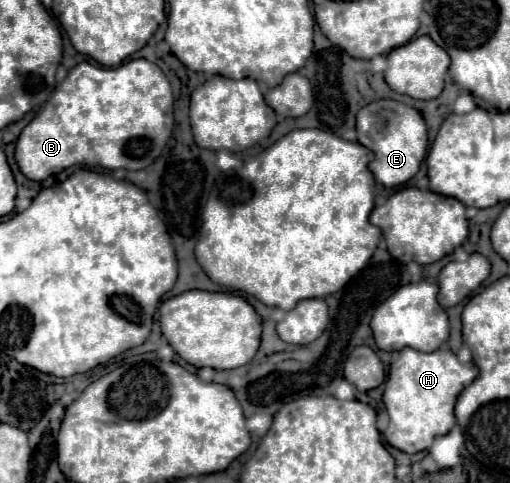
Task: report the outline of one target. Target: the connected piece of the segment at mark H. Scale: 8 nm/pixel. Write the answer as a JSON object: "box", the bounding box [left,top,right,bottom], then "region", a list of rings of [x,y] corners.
{"box":[383,347,479,453],"region":[[[405,347],[399,351],[399,357],[389,367],[389,379],[383,393],[383,403],[389,415],[389,427],[385,431],[385,439],[391,447],[405,453],[419,453],[429,449],[437,435],[447,435],[455,425],[455,401],[463,387],[469,387],[479,375],[479,369],[473,363],[461,363],[453,351],[437,349],[433,353],[421,353],[417,349]]]}

